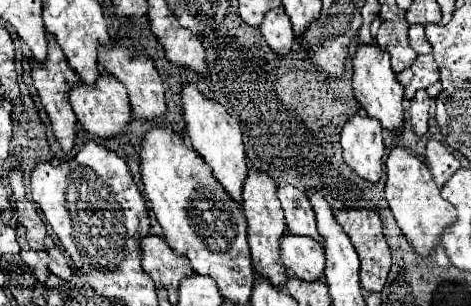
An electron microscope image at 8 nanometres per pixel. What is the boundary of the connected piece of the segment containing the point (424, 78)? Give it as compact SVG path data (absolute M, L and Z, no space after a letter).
M421 54L411 68L407 68L403 74L397 76L399 84L405 88L405 98L411 100L417 90L429 88L439 80L439 70L435 64L435 58L431 54Z

